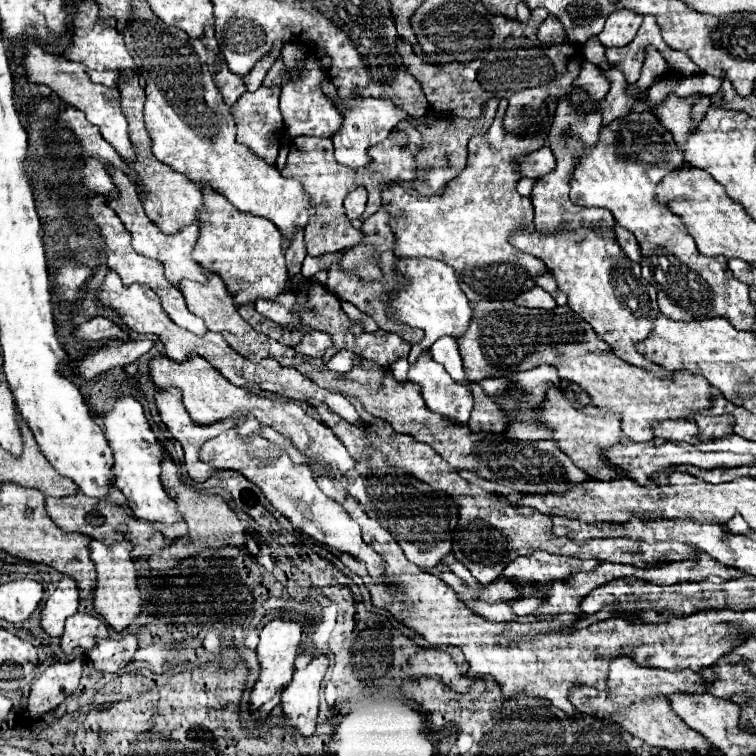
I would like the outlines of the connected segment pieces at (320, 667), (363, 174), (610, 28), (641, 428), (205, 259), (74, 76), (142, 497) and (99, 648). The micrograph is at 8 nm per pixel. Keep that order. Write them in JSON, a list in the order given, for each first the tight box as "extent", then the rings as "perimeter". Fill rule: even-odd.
[{"extent":[282,654,328,736],"perimeter":[[[320,654],[314,656],[312,662],[304,670],[296,670],[294,680],[284,688],[282,692],[282,710],[290,718],[290,726],[298,728],[302,736],[310,736],[316,728],[316,716],[318,716],[318,694],[320,694],[320,682],[324,678],[324,672],[328,668],[328,656]]]},{"extent":[282,136,391,256],"perimeter":[[[302,136],[302,138],[296,138],[292,144],[294,146],[288,154],[288,162],[286,162],[286,168],[282,170],[282,176],[300,180],[300,184],[304,184],[304,190],[312,196],[312,202],[316,208],[316,216],[314,216],[312,224],[308,224],[308,230],[304,232],[304,242],[306,242],[308,254],[320,256],[324,252],[338,252],[342,248],[352,248],[356,244],[362,244],[366,240],[366,236],[362,230],[356,230],[352,226],[352,222],[348,220],[346,210],[344,210],[344,198],[354,188],[365,186],[368,192],[368,201],[360,219],[365,220],[370,217],[377,212],[382,204],[380,187],[382,189],[384,185],[391,183],[390,170],[384,166],[376,166],[374,162],[356,170],[336,164],[330,138]]]},{"extent":[598,8,642,48],"perimeter":[[[618,8],[608,16],[604,30],[598,34],[598,40],[602,42],[604,48],[626,46],[636,36],[640,24],[642,24],[642,16],[638,16],[632,10]]]},{"extent":[460,300,734,442],"perimeter":[[[482,300],[472,304],[474,316],[472,316],[472,326],[468,332],[460,338],[460,356],[464,360],[464,370],[466,378],[470,382],[482,380],[484,376],[498,376],[498,370],[510,368],[510,370],[528,370],[540,364],[552,364],[558,368],[560,378],[568,378],[576,384],[580,384],[592,398],[592,404],[610,408],[612,412],[622,414],[622,432],[634,440],[634,442],[648,442],[654,440],[654,422],[662,420],[694,420],[698,424],[698,440],[718,440],[724,436],[734,434],[734,416],[732,414],[704,414],[706,410],[712,408],[714,396],[712,396],[712,386],[704,378],[696,378],[692,374],[670,374],[670,378],[658,378],[652,376],[650,372],[636,368],[622,358],[614,354],[612,348],[604,340],[598,338],[594,328],[586,324],[580,316],[576,316],[568,306],[556,306],[554,310],[530,310],[516,306],[510,300]]]},{"extent":[194,188,290,306],"perimeter":[[[202,188],[202,192],[206,206],[200,212],[200,240],[194,252],[196,260],[200,260],[204,268],[222,276],[236,306],[244,306],[260,298],[276,300],[290,280],[282,250],[282,236],[276,232],[276,226],[270,220],[232,208],[224,196],[210,188]]]},{"extent":[24,44,136,162],"perimeter":[[[28,44],[26,48],[26,56],[24,56],[24,68],[26,68],[26,74],[30,78],[30,82],[34,84],[46,84],[48,88],[52,88],[68,106],[76,108],[76,110],[82,110],[86,114],[86,118],[96,124],[102,132],[102,138],[112,144],[112,148],[128,162],[136,162],[136,154],[134,154],[134,146],[128,138],[128,124],[126,124],[126,118],[122,114],[122,108],[120,108],[120,92],[118,88],[108,88],[108,86],[102,86],[102,84],[94,84],[88,76],[88,72],[84,68],[80,68],[80,64],[76,62],[70,62],[66,58],[60,58],[60,56],[54,56],[46,50],[42,50],[38,44]]]},{"extent":[100,396,182,524],"perimeter":[[[118,396],[114,398],[112,406],[100,416],[104,434],[108,440],[108,446],[114,454],[114,484],[120,488],[120,492],[126,496],[132,512],[140,520],[148,522],[166,522],[174,524],[182,520],[180,512],[176,510],[176,502],[168,498],[168,494],[162,488],[160,482],[160,460],[164,450],[160,448],[146,416],[142,410],[142,404],[134,396]]]},{"extent":[90,634,138,674],"perimeter":[[[134,634],[124,638],[100,638],[90,650],[90,660],[100,672],[116,674],[134,658],[136,648],[138,640]]]}]

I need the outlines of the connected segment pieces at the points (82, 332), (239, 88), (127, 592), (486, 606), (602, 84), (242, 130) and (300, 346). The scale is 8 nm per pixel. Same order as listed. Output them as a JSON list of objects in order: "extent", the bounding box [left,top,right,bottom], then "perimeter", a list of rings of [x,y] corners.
[{"extent":[76,316,118,340],"perimeter":[[[96,316],[84,324],[78,326],[76,330],[78,338],[84,340],[102,340],[102,338],[118,338],[118,324],[114,324],[110,318]]]},{"extent":[218,84,244,104],"perimeter":[[[220,84],[218,90],[220,90],[224,102],[232,104],[232,100],[236,100],[236,96],[240,96],[240,92],[244,92],[244,84],[236,84],[236,88],[232,88],[232,84]]]},{"extent":[90,540,142,632],"perimeter":[[[100,540],[90,542],[90,558],[96,564],[98,584],[94,588],[94,610],[112,626],[116,632],[122,632],[134,622],[140,614],[142,598],[136,588],[136,568],[132,564],[132,546],[106,546]]]},{"extent":[464,598,525,622],"perimeter":[[[470,598],[470,600],[464,600],[464,604],[476,612],[478,616],[486,618],[486,620],[492,620],[492,622],[524,622],[525,617],[518,617],[512,608],[506,604],[506,602],[486,602],[486,600],[478,600],[478,598]]]},{"extent":[578,60,608,100],"perimeter":[[[584,60],[584,68],[580,72],[580,80],[578,84],[594,98],[600,100],[600,96],[606,96],[608,92],[608,80],[604,80],[602,70],[594,64],[590,64],[588,60]]]},{"extent":[230,86,285,164],"perimeter":[[[260,86],[256,92],[246,92],[244,96],[240,96],[240,100],[236,102],[236,108],[230,108],[236,120],[236,128],[238,128],[236,142],[250,148],[258,158],[268,160],[268,164],[276,162],[280,140],[285,135],[280,108],[278,108],[278,98],[280,98],[280,92],[276,92],[276,88]]]},{"extent":[296,328,332,358],"perimeter":[[[306,328],[302,340],[296,344],[296,352],[306,354],[306,356],[314,356],[314,358],[322,358],[322,354],[332,346],[330,334],[326,332],[316,332],[312,328]]]}]

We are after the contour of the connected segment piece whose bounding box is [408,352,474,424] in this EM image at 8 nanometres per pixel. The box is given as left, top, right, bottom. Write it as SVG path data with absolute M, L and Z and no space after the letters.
M430 352L420 356L416 366L410 366L408 380L418 384L422 398L430 412L446 418L456 418L456 422L466 424L473 410L474 398L469 388L455 382L444 366L438 366Z

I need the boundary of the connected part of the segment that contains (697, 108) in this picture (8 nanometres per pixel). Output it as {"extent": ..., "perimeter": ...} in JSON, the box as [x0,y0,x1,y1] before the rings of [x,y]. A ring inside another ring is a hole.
{"extent":[692,96,710,124],"perimeter":[[[708,96],[696,98],[696,102],[694,102],[694,106],[692,106],[692,124],[700,124],[708,108],[710,108],[710,98],[708,98]]]}

